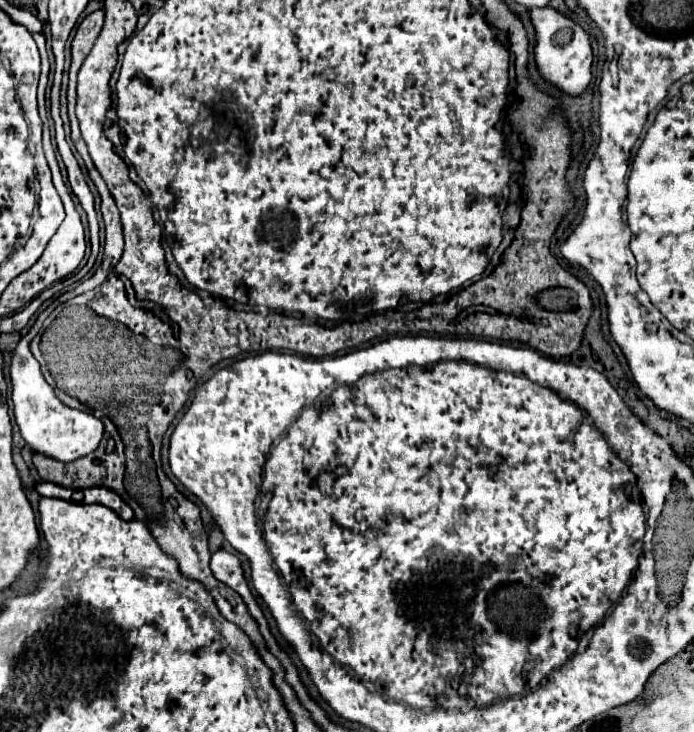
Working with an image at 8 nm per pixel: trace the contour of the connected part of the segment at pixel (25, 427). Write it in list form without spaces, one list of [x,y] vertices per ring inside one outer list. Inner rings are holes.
[[[46,308],[41,312],[29,332],[18,342],[14,356],[12,356],[12,366],[10,366],[10,376],[12,376],[12,402],[14,402],[14,418],[20,428],[22,438],[26,444],[48,458],[60,460],[64,464],[74,462],[90,452],[94,452],[102,440],[104,434],[104,424],[90,412],[82,412],[76,408],[66,406],[64,402],[58,400],[54,394],[52,386],[44,380],[42,370],[38,360],[34,360],[30,352],[30,340],[32,340],[42,328],[44,320],[55,308]]]

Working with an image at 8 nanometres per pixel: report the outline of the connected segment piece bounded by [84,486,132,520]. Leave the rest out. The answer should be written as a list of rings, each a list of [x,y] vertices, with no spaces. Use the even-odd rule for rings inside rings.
[[[96,486],[96,488],[86,488],[84,490],[84,502],[96,502],[96,504],[102,504],[110,510],[114,510],[120,518],[124,520],[132,520],[132,508],[112,490],[108,488],[102,488],[102,486]]]

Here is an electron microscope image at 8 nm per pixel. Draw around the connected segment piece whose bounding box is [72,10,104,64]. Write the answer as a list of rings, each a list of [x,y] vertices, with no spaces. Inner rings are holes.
[[[96,10],[96,12],[88,14],[80,22],[80,26],[76,30],[76,36],[72,40],[72,64],[82,64],[84,62],[84,58],[88,56],[88,52],[94,46],[96,36],[102,30],[102,24],[104,24],[104,12],[102,10]]]

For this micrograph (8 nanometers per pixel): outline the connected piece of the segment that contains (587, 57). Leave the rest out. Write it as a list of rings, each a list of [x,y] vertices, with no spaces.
[[[552,6],[532,8],[532,24],[536,28],[536,64],[540,74],[568,94],[582,94],[592,82],[592,46],[590,34],[568,16]]]

